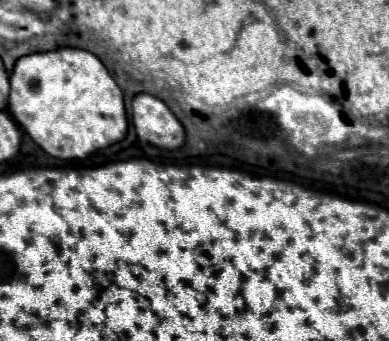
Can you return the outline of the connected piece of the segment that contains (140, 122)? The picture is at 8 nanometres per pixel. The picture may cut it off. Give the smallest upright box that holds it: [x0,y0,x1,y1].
[132,94,184,150]

